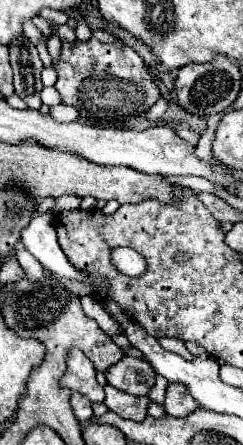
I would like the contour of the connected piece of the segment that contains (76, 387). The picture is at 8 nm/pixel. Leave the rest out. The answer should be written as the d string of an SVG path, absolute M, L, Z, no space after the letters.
M79 349L69 353L67 371L65 371L63 379L61 379L61 385L71 389L71 391L81 391L91 401L99 401L101 403L105 399L105 391L95 379L93 363Z

